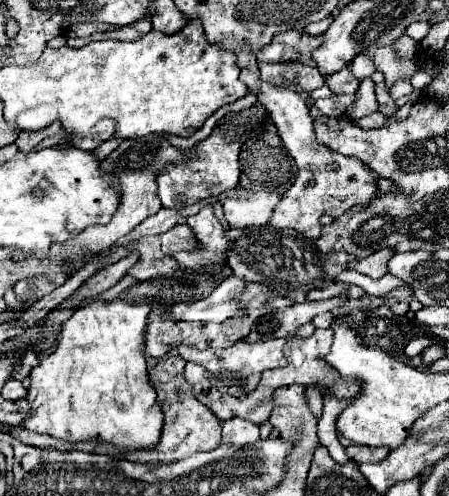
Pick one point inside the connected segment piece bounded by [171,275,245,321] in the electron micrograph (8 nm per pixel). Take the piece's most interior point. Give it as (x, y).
(222, 303)

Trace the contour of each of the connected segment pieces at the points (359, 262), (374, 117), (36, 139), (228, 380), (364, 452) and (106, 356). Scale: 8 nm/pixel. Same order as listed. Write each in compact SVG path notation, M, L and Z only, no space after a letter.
M383 247L383 249L379 249L377 253L373 253L373 255L365 257L365 259L355 259L353 265L349 265L349 269L355 269L355 271L359 271L359 273L363 273L363 275L369 275L369 277L373 277L373 279L379 279L379 277L387 275L387 261L389 261L393 255L395 255L393 249Z
M375 111L375 113L367 115L367 117L361 117L357 121L357 125L361 125L363 129L377 129L377 127L381 127L385 123L387 123L387 117L383 113L379 113L379 111Z
M55 121L55 125L49 125L49 127L39 129L39 131L21 131L15 143L17 143L19 151L29 153L29 151L33 151L33 147L35 147L35 145L39 145L39 143L43 141L43 137L53 135L53 133L57 133L59 129L61 129L61 123L59 123L59 121Z
M269 339L269 341L257 341L257 343L241 341L229 349L215 349L215 351L199 351L195 347L179 345L177 353L185 361L193 361L193 363L201 365L219 391L229 393L231 397L247 397L247 393L255 389L253 385L259 381L259 375L263 371L277 369L277 367L287 363L283 357L283 345L285 343L287 343L287 339Z
M351 445L345 449L347 457L353 459L355 463L379 463L389 455L389 449L385 447L359 447Z
M119 299L111 303L91 301L89 305L75 309L61 327L55 351L29 375L31 387L27 401L31 403L31 415L21 425L29 431L45 433L67 443L93 439L121 447L123 453L153 449L161 437L163 411L157 405L155 391L147 379L147 361L143 351L147 315L149 305L125 305L125 301Z

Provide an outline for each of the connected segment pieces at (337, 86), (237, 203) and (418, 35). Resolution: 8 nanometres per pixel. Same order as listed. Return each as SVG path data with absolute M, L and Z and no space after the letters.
M343 67L341 71L327 77L327 85L335 93L355 93L359 89L359 79L351 73L349 67Z
M275 191L253 193L247 199L227 199L223 203L225 219L231 227L251 227L265 225L273 215L275 205L279 203L279 195Z
M421 21L421 23L413 23L413 25L409 25L405 33L407 33L407 35L411 35L411 39L419 43L419 41L429 33L429 29L431 29L431 25L429 25L427 21L425 21L425 23Z

